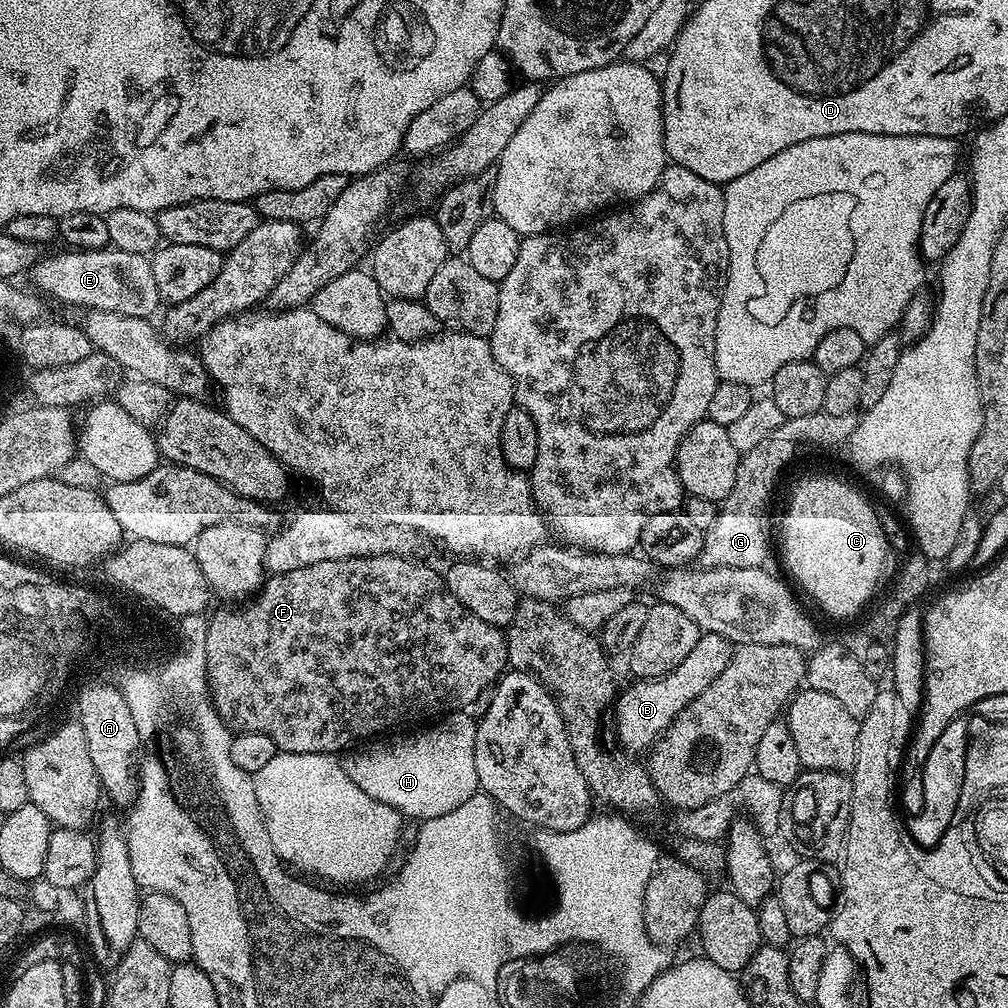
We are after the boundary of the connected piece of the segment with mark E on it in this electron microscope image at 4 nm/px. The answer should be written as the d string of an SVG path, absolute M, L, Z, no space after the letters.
M111 246L98 250L63 250L58 256L41 255L34 262L34 266L28 269L27 279L32 279L31 287L39 293L49 292L56 300L64 304L73 304L79 310L110 310L117 312L119 316L143 316L155 317L156 307L161 307L162 301L158 294L158 286L154 283L152 262L148 256L142 254L126 254L126 250L118 250Z

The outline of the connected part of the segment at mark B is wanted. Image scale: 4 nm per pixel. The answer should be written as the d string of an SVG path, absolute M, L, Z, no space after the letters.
M705 632L698 638L694 650L674 666L665 676L658 676L654 680L636 682L633 688L628 688L619 693L614 700L614 713L616 712L616 736L620 739L620 744L625 753L632 752L647 753L652 745L664 735L665 730L672 725L674 718L702 690L726 670L734 651L732 641L722 638L713 632Z

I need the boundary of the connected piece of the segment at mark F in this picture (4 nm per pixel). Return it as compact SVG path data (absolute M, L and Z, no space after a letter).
M401 554L399 556L359 556L358 558L338 558L334 562L314 562L314 566L302 566L302 570L290 570L289 572L278 572L269 575L259 592L239 606L220 606L224 608L218 609L213 614L212 621L208 624L209 634L216 637L213 638L212 645L210 643L207 645L206 651L208 653L208 686L210 695L213 704L216 705L216 712L224 720L224 723L237 733L257 732L258 734L266 734L266 738L273 740L276 743L277 749L282 752L293 752L294 754L340 754L336 752L350 747L355 740L364 740L367 736L379 737L379 732L384 732L387 728L396 728L399 724L410 723L411 720L428 720L426 722L432 722L437 718L447 716L448 713L471 709L471 704L484 691L485 695L506 671L508 642L505 633L501 629L495 628L490 622L482 622L482 618L478 618L478 614L470 614L470 610L466 610L466 606L462 606L462 602L458 602L458 598L454 598L454 594L450 594L444 577L439 571L436 573L430 565L419 564L416 560L407 560L408 558L407 555Z

